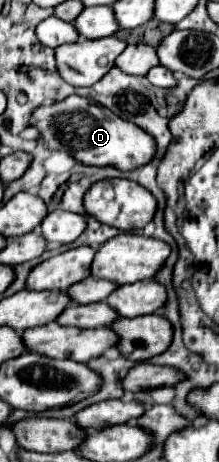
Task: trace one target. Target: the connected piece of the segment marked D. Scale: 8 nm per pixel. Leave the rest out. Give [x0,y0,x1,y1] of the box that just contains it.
[33,95,155,171]

